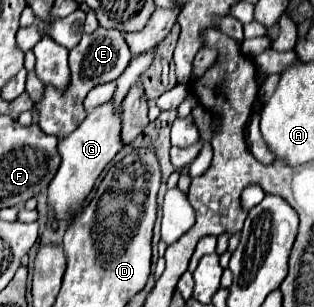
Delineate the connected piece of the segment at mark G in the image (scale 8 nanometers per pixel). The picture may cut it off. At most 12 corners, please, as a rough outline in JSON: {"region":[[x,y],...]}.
{"region":[[97,106],[59,140],[49,206],[67,218],[123,148],[121,108]]}

